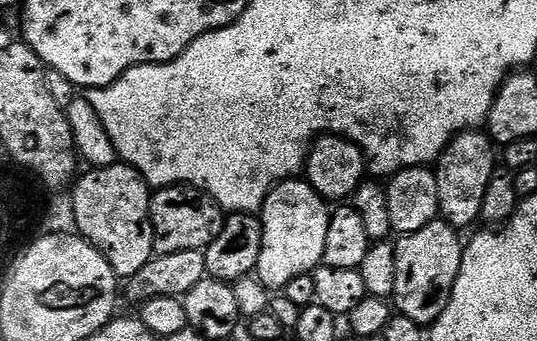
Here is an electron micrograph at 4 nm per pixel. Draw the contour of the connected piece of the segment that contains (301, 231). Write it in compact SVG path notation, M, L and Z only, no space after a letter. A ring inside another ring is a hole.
M306 179L279 182L265 199L261 210L261 259L257 259L254 276L269 291L281 291L289 279L314 273L323 264L325 234L329 232L330 218L328 202Z

